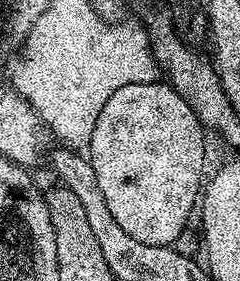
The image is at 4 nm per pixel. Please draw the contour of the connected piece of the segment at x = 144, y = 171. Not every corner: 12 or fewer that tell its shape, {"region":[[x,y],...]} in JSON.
{"region":[[166,81],[117,89],[89,158],[109,213],[170,247],[205,128]]}

